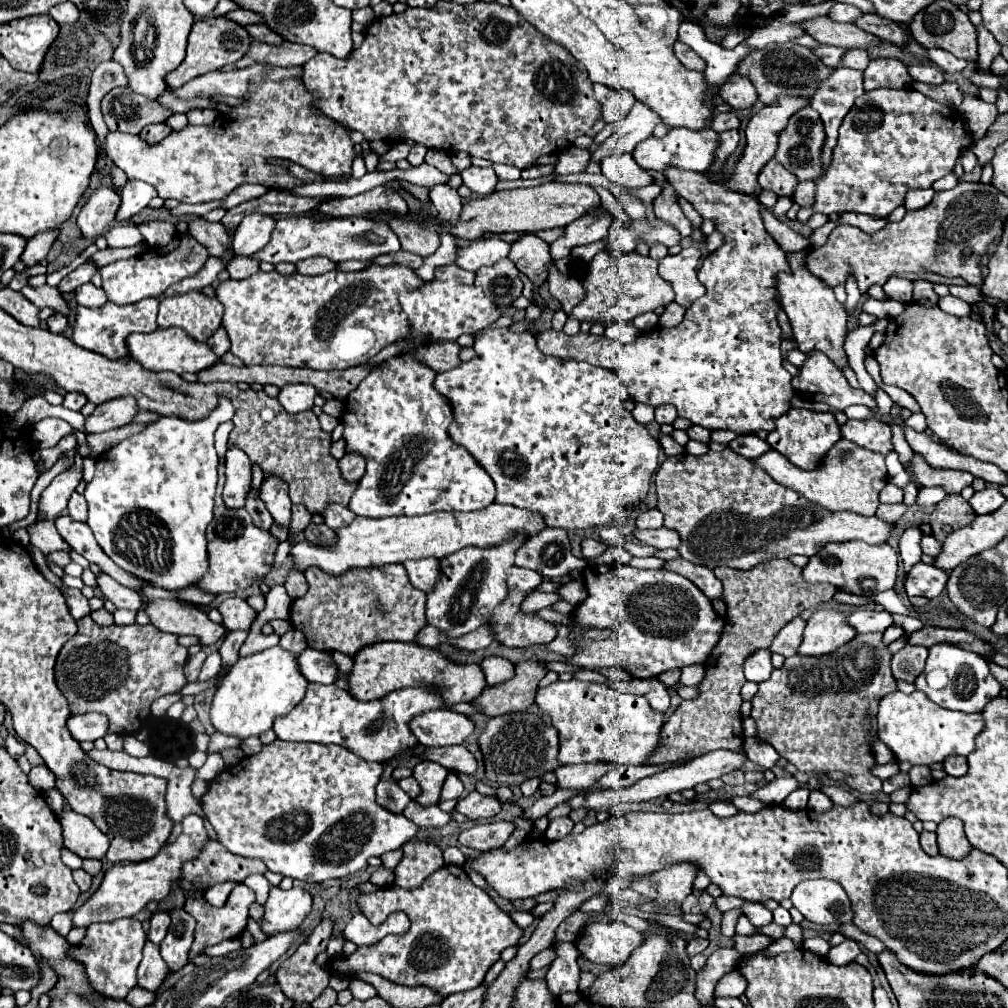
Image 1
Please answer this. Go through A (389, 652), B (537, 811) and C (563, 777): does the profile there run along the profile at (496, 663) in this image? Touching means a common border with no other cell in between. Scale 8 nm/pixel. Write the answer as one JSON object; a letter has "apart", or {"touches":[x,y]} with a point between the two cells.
{"A":{"touches":[484,674]},"B":"apart","C":"apart"}

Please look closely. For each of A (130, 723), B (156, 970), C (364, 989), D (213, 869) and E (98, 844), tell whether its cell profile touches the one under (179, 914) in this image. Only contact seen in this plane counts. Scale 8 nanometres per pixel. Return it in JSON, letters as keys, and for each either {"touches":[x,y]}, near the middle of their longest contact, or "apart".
{"A":"apart","B":{"touches":[163,959]},"C":"apart","D":"apart","E":"apart"}

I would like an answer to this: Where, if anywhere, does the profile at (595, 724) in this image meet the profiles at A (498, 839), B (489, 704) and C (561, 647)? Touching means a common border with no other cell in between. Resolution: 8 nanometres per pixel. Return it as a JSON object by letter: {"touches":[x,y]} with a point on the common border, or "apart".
{"A":"apart","B":{"touches":[535,697]},"C":"apart"}

